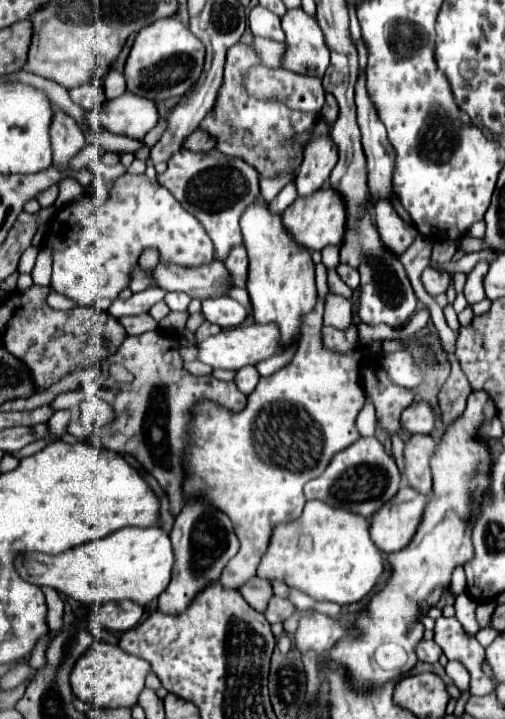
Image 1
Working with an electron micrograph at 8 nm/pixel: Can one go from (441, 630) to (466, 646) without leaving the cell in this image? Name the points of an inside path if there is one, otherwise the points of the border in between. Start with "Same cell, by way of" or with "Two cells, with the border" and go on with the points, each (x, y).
Same cell, by way of (449, 647)

